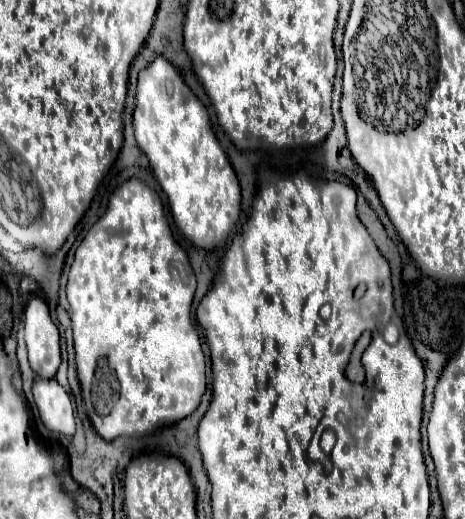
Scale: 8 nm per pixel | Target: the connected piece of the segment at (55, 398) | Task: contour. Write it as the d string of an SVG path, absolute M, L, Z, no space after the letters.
M36 379L34 381L34 401L40 411L44 425L50 431L58 431L64 435L74 435L76 421L70 395L56 379Z

